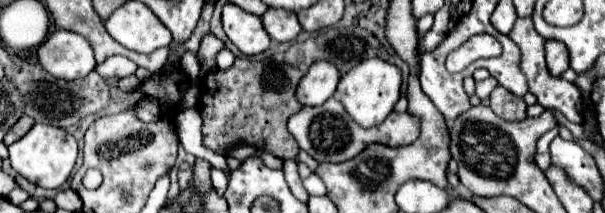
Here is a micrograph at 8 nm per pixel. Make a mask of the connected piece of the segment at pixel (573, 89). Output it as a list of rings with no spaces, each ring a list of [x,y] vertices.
[[[517,18],[513,30],[509,32],[509,38],[519,46],[521,50],[521,72],[525,72],[527,84],[529,84],[529,92],[537,98],[537,102],[543,108],[555,108],[559,112],[563,112],[567,116],[567,120],[581,124],[583,116],[581,116],[581,92],[575,84],[563,80],[563,78],[555,78],[549,74],[547,64],[545,64],[545,52],[543,52],[543,44],[545,38],[539,36],[533,28],[533,20],[531,18]]]

